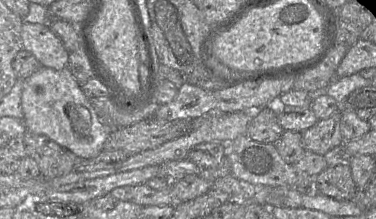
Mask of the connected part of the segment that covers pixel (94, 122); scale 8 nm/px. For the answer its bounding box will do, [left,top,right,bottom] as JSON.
[21,67,112,160]

